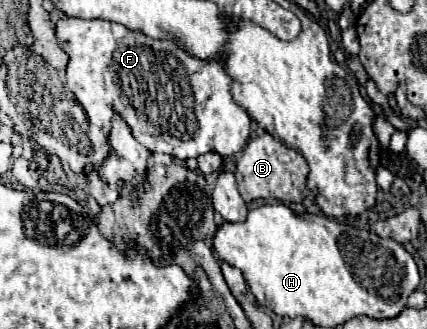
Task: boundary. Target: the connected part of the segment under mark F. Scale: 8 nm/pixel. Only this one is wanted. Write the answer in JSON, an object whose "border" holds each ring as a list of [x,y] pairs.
{"border":[[[60,19],[56,25],[56,37],[60,47],[70,57],[66,69],[66,85],[88,113],[90,123],[98,125],[104,133],[110,131],[112,115],[118,111],[124,115],[124,119],[128,119],[134,137],[152,153],[166,153],[184,161],[188,157],[198,157],[214,151],[228,159],[246,147],[252,121],[248,113],[232,101],[228,75],[220,63],[194,59],[172,41],[148,39],[146,35],[128,31],[124,25],[108,23],[104,19]]]}

